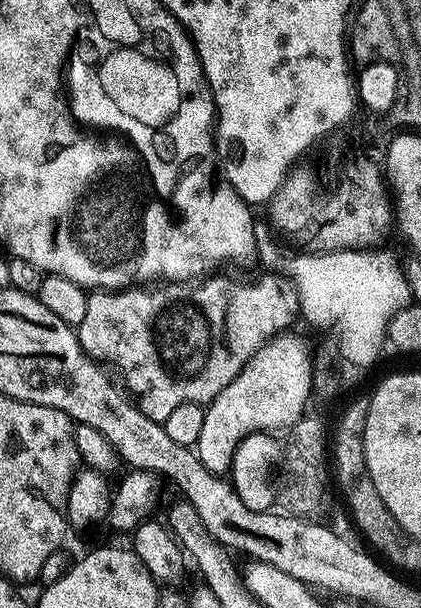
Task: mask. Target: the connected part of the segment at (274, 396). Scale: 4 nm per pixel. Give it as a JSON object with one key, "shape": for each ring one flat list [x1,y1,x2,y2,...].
{"shape":[[284,334,264,344,250,359,250,363,240,370,240,374,236,374,236,378,232,378,232,382,228,382,228,386,224,386,224,390,220,390,220,394,216,394,216,398,205,405,204,424,201,427,196,451,202,465,215,476,222,478,231,471,237,444,246,435,252,435,253,430,282,427,287,421,303,416,310,398,310,356,306,353,305,346,290,335,294,334]]}

